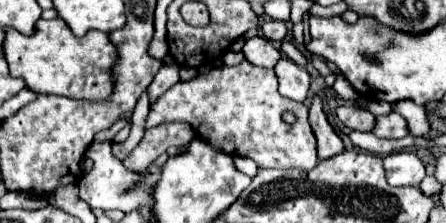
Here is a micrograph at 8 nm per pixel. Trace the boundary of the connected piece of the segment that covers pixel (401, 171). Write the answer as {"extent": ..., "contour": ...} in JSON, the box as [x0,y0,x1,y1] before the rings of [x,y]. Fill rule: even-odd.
{"extent":[382,151,426,187],"contour":[[[400,151],[400,153],[394,153],[394,155],[386,155],[382,161],[384,161],[386,179],[394,187],[418,185],[426,177],[424,165],[416,157],[416,153]]]}

